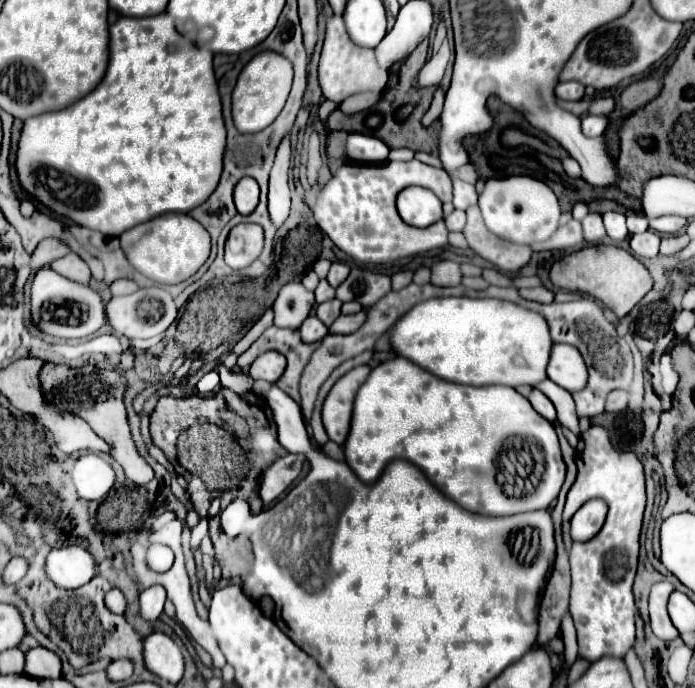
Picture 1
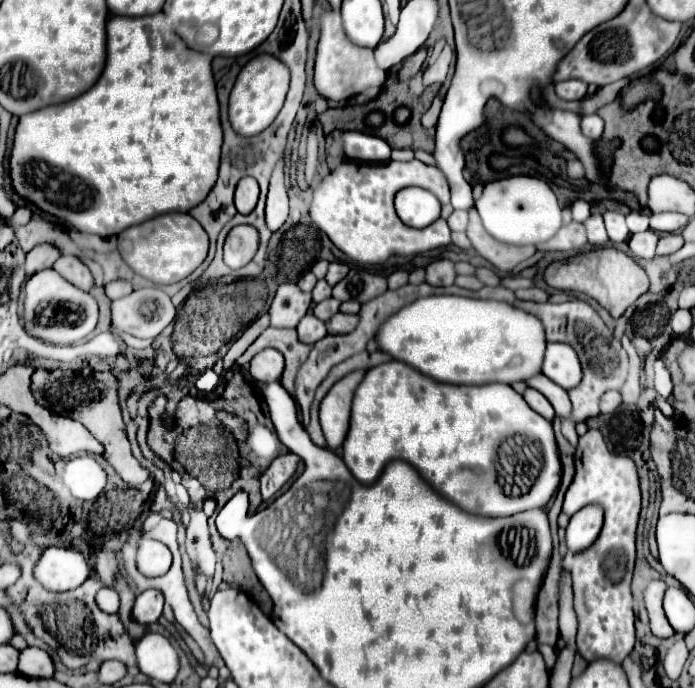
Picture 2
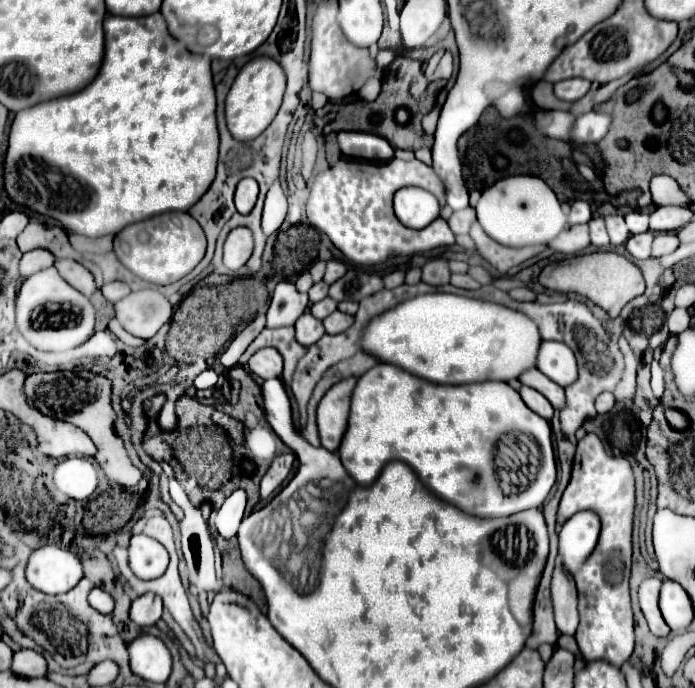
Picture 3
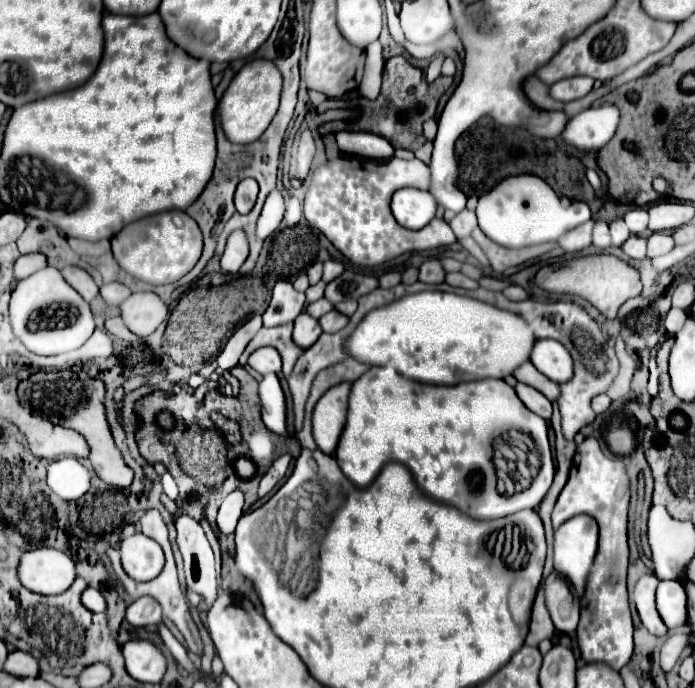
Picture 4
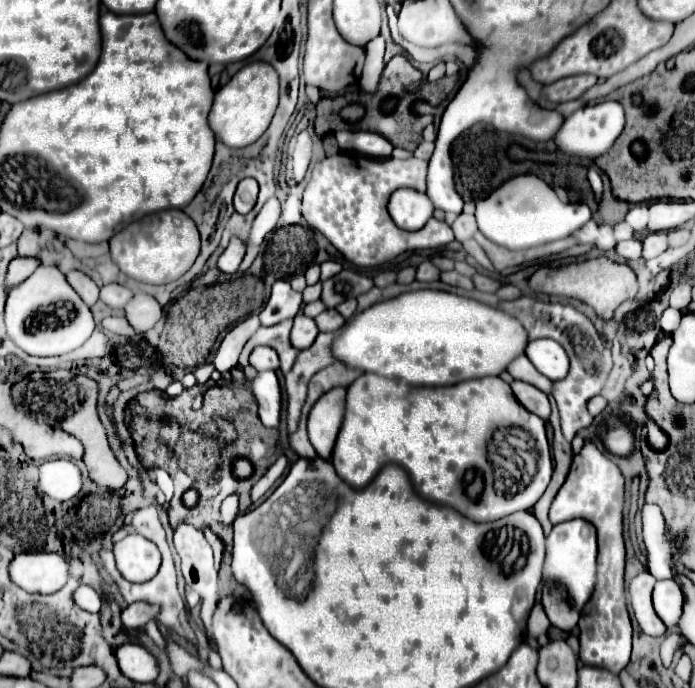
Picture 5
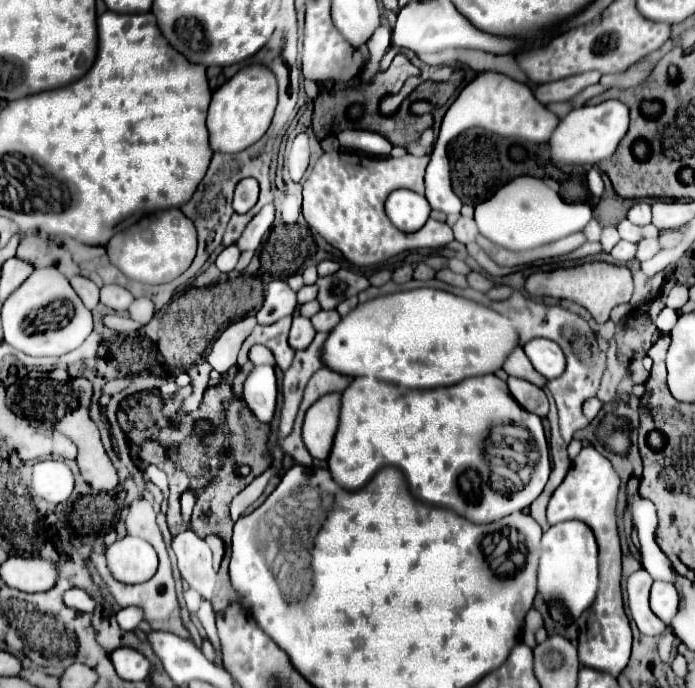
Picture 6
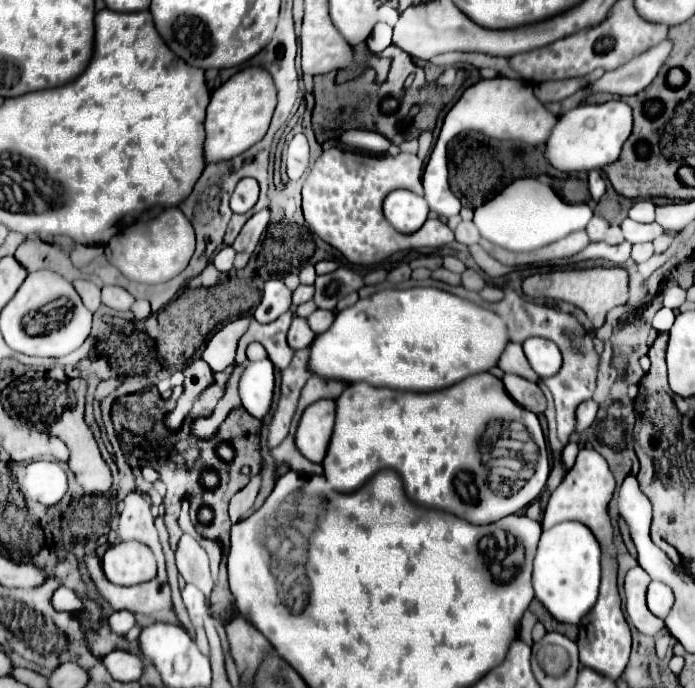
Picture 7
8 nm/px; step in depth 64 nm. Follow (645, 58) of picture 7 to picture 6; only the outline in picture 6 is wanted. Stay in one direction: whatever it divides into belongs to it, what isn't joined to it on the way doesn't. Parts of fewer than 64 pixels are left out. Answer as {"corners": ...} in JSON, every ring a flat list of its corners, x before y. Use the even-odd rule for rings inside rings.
{"corners":[[646,64,638,66,638,68,632,68,632,70,626,70,626,72,620,72,620,74,608,74,608,76,602,76,600,84,604,86,610,86,610,88,632,88,632,86,638,86,642,84,650,74,650,68]]}

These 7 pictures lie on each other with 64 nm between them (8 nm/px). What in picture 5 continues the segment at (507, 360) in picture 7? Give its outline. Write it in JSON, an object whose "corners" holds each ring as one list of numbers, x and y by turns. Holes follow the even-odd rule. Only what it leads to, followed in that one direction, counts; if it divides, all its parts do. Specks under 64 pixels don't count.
{"corners":[[520,356,516,358,510,366,508,366,508,372,512,374,514,380,522,380,522,382,528,382,532,386,536,386,538,390,542,390,544,394,552,394,552,380,544,378,544,374,540,374,532,362,526,358,526,356]]}

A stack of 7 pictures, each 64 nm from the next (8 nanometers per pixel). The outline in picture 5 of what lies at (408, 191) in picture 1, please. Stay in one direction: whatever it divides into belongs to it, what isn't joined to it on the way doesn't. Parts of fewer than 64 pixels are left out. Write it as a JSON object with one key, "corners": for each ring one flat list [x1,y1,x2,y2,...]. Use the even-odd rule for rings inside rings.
{"corners":[[400,188,390,196,388,212,398,228,420,230,432,218,432,200,412,188]]}

